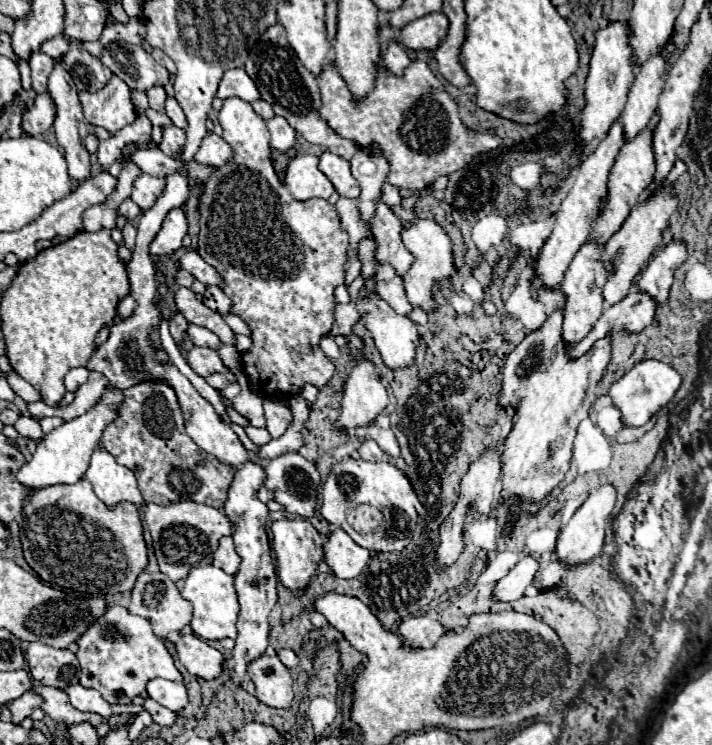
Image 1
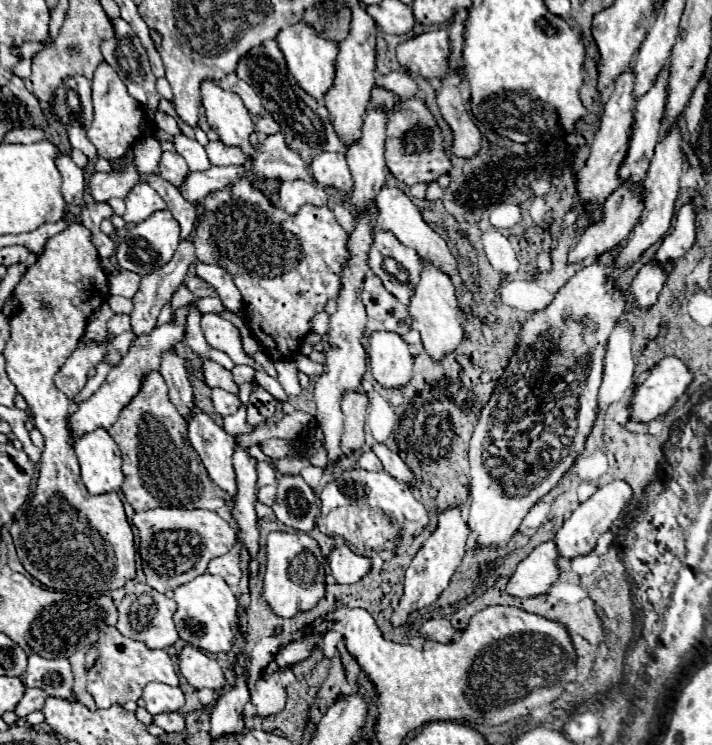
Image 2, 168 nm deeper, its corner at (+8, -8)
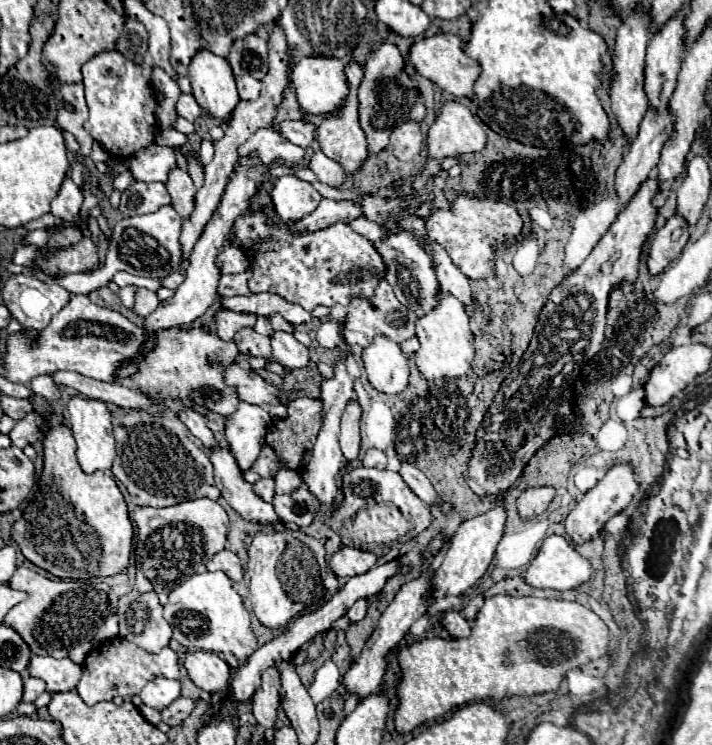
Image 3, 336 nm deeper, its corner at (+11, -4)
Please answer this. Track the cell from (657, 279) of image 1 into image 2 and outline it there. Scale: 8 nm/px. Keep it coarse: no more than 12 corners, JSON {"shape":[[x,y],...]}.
{"shape":[[696,204],[676,212],[656,258],[678,262],[696,240]]}

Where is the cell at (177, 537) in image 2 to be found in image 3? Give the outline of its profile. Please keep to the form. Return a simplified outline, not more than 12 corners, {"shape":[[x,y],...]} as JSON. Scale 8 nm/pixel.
{"shape":[[209,498],[137,508],[135,588],[171,592],[227,544]]}

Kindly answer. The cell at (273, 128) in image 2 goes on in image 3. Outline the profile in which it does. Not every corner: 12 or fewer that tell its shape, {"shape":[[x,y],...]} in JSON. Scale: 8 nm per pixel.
{"shape":[[281,122],[279,134],[307,148],[315,138],[315,124]]}

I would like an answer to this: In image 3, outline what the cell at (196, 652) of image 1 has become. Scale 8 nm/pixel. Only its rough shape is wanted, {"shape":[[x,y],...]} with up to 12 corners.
{"shape":[[187,652],[183,664],[193,684],[219,692],[231,670],[215,652]]}

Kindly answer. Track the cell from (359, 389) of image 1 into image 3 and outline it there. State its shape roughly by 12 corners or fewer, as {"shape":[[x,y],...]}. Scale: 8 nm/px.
{"shape":[[357,400],[345,406],[339,442],[345,460],[359,454]]}

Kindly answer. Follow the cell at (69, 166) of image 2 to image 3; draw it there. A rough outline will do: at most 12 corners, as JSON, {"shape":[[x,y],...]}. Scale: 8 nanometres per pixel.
{"shape":[[67,174],[51,214],[71,220],[83,204],[83,190]]}

